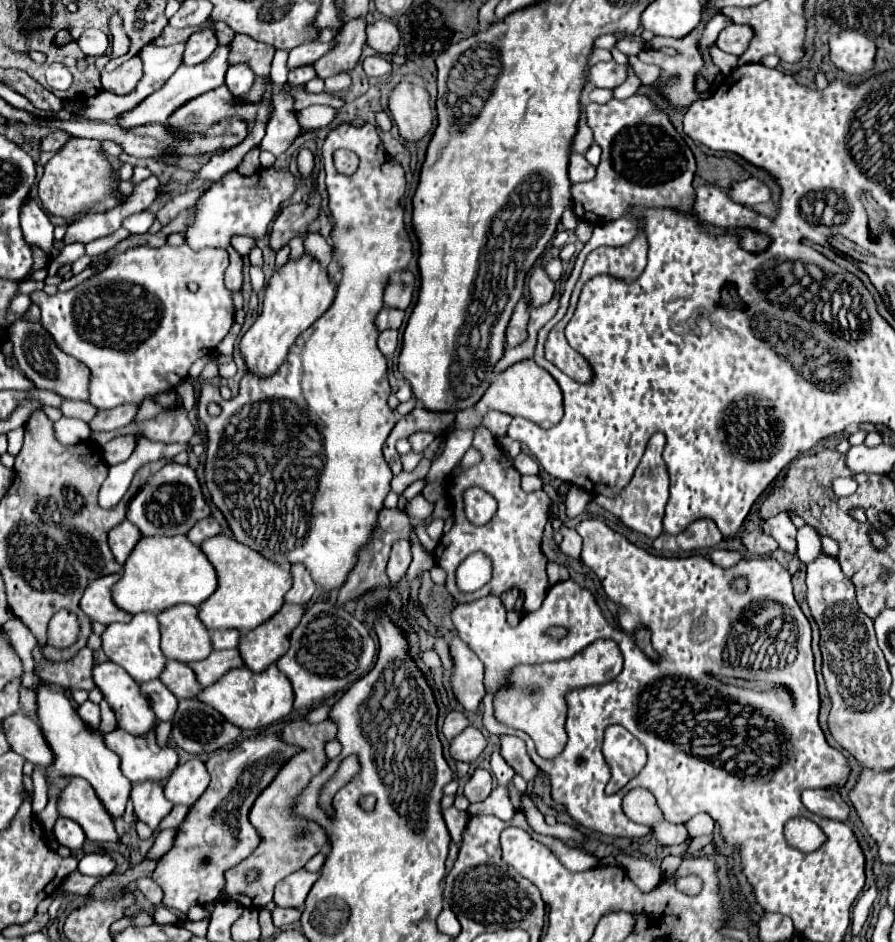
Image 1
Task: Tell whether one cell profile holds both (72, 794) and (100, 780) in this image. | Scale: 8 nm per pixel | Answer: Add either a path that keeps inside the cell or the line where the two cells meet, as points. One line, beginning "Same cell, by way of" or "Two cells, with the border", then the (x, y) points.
Two cells, with the border (56, 805), (56, 798), (61, 793), (61, 789), (67, 787), (69, 777), (82, 777), (86, 779), (95, 790), (101, 802)

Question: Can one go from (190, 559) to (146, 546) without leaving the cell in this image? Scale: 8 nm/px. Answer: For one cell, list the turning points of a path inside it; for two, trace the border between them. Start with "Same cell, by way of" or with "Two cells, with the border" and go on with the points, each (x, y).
Same cell, by way of (168, 561)

